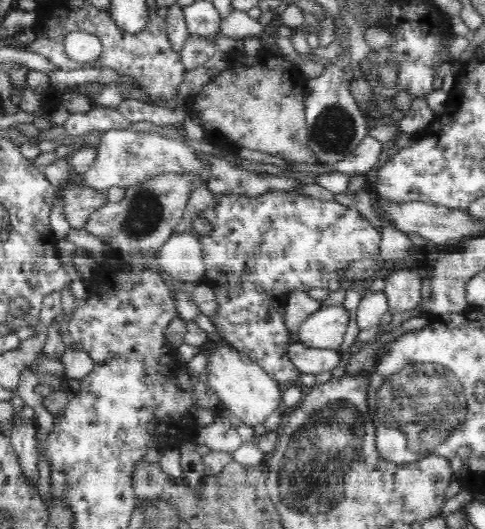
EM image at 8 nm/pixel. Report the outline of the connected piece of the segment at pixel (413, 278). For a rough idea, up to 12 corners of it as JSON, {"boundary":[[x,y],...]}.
{"boundary":[[407,268],[388,276],[388,311],[422,301],[422,276]]}

